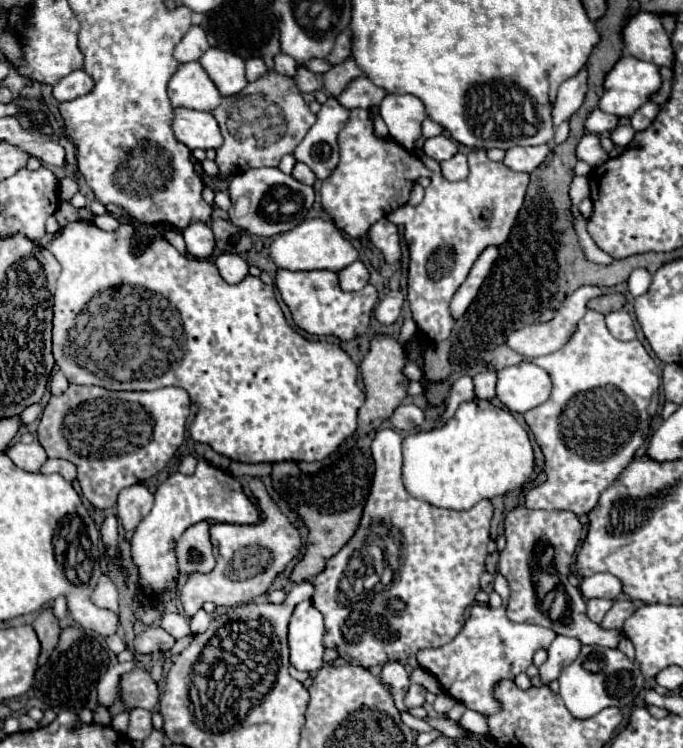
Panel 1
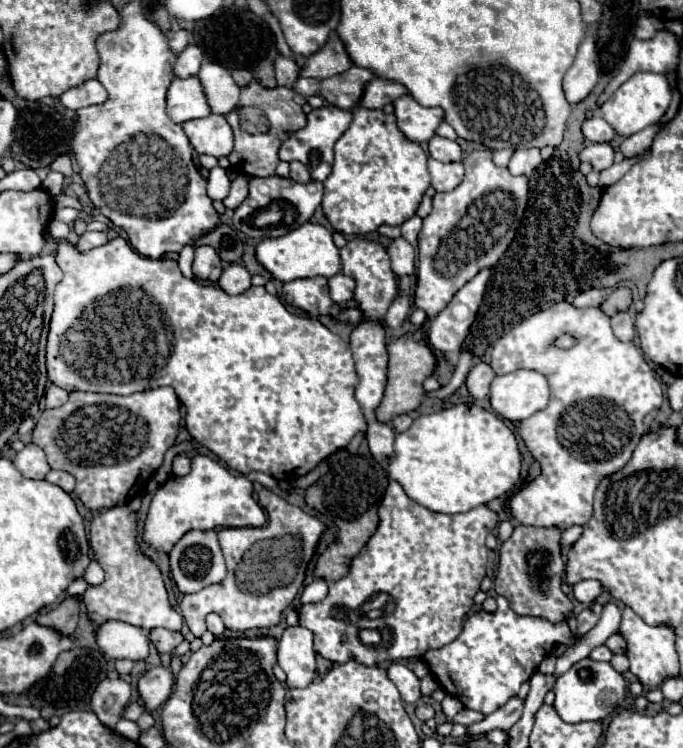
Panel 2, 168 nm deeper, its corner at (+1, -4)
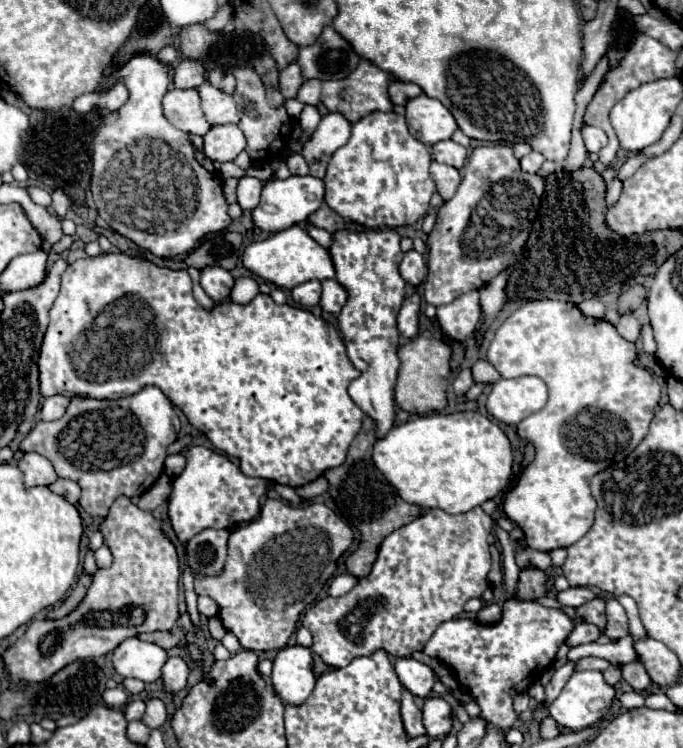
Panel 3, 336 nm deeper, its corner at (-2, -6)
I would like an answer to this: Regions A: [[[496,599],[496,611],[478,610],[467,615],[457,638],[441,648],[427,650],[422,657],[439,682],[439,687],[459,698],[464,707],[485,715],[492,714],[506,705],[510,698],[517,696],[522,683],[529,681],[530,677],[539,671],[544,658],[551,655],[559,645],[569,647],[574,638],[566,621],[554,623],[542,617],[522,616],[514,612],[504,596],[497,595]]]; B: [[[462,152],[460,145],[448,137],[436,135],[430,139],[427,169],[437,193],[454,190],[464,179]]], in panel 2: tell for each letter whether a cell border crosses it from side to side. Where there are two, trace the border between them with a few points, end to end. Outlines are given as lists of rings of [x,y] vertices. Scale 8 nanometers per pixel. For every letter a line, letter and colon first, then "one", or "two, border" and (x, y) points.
A: one
B: two, border (428, 156), (445, 162), (461, 161)

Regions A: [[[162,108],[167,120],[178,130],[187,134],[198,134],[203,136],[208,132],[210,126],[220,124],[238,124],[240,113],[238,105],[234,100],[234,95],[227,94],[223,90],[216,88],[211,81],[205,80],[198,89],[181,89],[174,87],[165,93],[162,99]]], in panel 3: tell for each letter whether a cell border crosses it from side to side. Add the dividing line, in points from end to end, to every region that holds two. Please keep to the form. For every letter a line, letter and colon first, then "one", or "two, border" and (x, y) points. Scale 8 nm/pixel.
A: two, border (198, 89), (200, 107), (204, 117), (212, 125)

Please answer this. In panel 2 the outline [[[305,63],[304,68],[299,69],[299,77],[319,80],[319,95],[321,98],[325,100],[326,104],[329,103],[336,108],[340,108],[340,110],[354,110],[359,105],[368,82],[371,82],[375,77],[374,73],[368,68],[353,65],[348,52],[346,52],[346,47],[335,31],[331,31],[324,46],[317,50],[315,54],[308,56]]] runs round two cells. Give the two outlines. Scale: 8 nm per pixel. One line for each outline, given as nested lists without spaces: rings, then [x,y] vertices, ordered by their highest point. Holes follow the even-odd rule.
[[[331,31],[324,46],[308,56],[305,63],[304,68],[299,69],[299,77],[316,78],[319,81],[344,73],[353,65],[346,47],[335,31]]]
[[[352,65],[344,73],[320,80],[319,95],[326,104],[351,111],[359,105],[364,89],[374,77],[374,73],[368,68]]]

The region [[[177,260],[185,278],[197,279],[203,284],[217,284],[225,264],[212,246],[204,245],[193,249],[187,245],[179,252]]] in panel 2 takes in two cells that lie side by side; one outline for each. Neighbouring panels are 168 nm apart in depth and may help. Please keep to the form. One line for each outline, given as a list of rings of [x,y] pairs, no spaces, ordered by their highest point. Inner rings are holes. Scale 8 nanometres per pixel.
[[[187,245],[182,248],[182,251],[179,252],[180,257],[177,260],[179,268],[185,278],[193,279],[193,270],[192,265],[195,258],[195,249],[193,245]]]
[[[204,245],[195,248],[192,265],[193,277],[203,284],[217,284],[225,264],[212,246]]]

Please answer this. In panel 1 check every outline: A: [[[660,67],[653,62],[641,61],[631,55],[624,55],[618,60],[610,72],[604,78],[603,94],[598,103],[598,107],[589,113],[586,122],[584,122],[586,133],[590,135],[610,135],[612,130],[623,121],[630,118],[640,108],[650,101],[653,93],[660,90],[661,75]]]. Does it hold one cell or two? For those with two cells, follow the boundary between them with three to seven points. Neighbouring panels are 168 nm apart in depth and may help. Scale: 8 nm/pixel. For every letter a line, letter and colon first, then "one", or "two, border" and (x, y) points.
A: two, border (597, 107), (608, 113), (615, 113), (623, 120)

